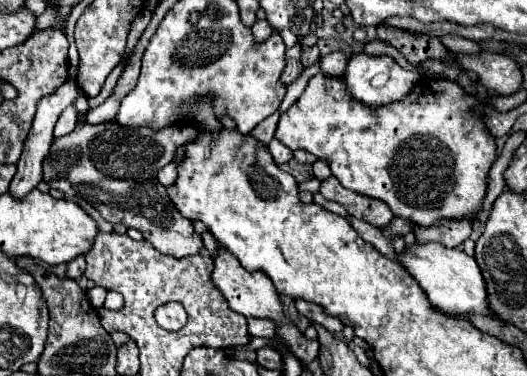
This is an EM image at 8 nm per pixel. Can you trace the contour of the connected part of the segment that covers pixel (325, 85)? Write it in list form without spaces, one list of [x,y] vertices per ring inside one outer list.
[[[316,74],[306,90],[302,92],[302,96],[280,116],[278,122],[278,130],[276,130],[276,138],[288,146],[290,150],[306,150],[310,154],[314,154],[318,160],[328,162],[328,166],[332,168],[332,176],[336,176],[340,180],[340,184],[348,190],[384,200],[392,212],[400,218],[406,218],[414,224],[422,224],[422,226],[430,226],[436,224],[438,218],[466,218],[466,216],[476,216],[482,210],[482,200],[486,196],[486,182],[488,182],[488,170],[492,168],[494,160],[496,160],[496,142],[494,136],[488,132],[486,124],[480,120],[476,106],[482,104],[482,100],[478,100],[472,94],[466,94],[458,84],[454,84],[452,80],[420,80],[416,82],[416,86],[406,94],[406,98],[400,98],[398,102],[390,104],[390,106],[378,106],[378,108],[370,108],[370,106],[362,106],[362,102],[354,100],[346,88],[346,82],[342,76],[324,76],[324,74]]]

